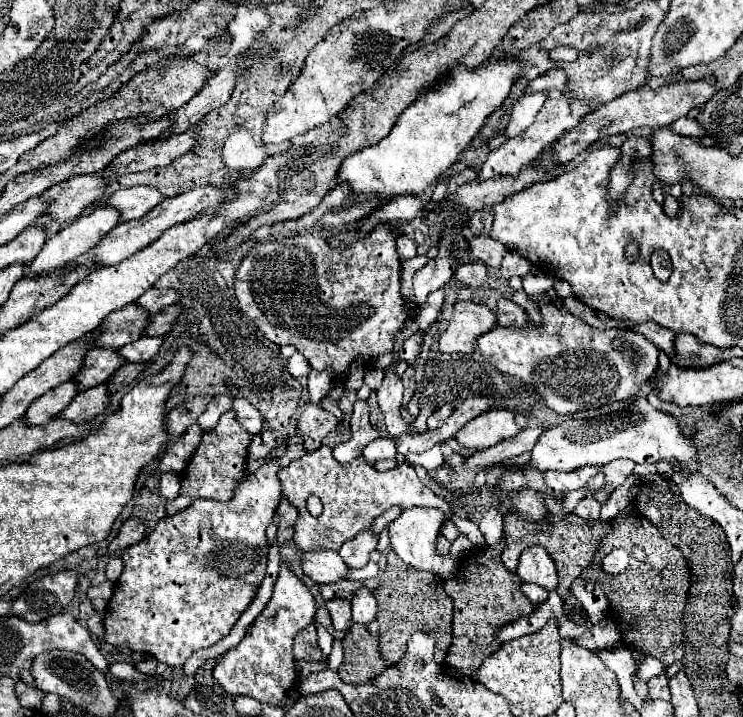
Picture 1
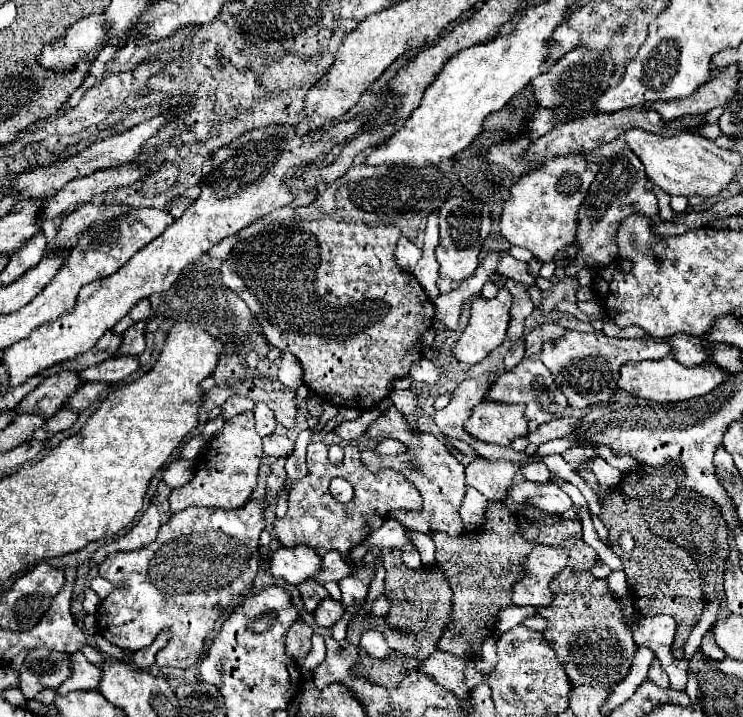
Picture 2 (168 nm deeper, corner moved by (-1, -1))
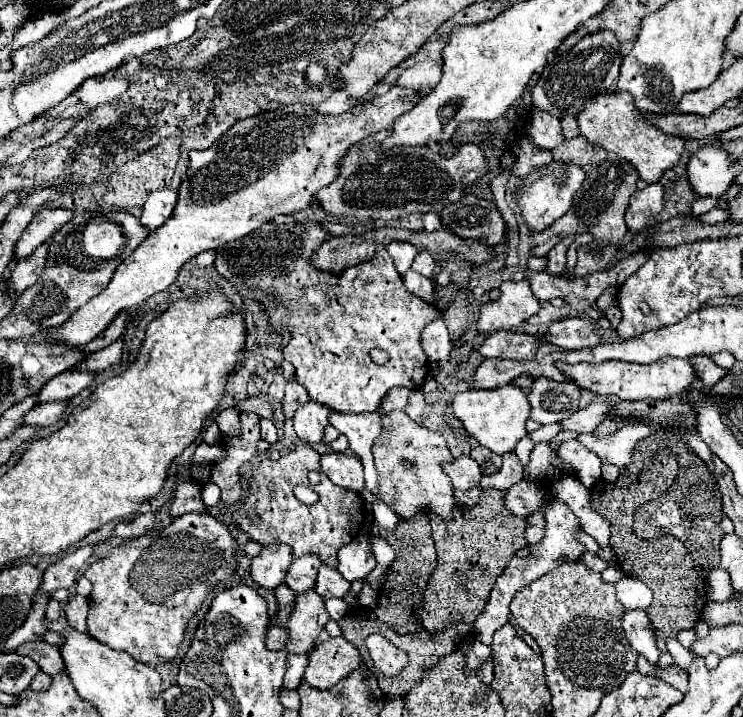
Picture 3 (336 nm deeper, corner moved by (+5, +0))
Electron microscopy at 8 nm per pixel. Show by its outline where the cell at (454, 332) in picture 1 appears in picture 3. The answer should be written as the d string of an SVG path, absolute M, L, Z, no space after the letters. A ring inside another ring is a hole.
M502 281L500 297L482 303L478 317L478 335L490 335L500 329L512 329L538 313L540 301L534 297L528 281Z

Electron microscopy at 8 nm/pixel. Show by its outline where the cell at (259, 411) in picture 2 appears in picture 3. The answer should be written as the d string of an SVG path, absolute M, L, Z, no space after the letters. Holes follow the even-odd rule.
M260 419L260 433L262 433L262 439L268 441L270 445L274 445L278 439L276 439L276 427L270 419Z

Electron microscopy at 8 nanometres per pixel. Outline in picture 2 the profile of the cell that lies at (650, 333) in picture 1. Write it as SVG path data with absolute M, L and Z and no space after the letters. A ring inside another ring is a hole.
M676 334L666 338L674 346L674 358L684 366L698 366L702 362L710 362L710 350L704 346L702 338L690 334Z

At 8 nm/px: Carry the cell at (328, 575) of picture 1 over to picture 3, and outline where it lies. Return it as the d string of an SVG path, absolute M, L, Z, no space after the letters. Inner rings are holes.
M268 545L262 547L262 553L252 559L250 573L258 585L266 589L276 589L284 583L292 559L294 555L288 545Z

